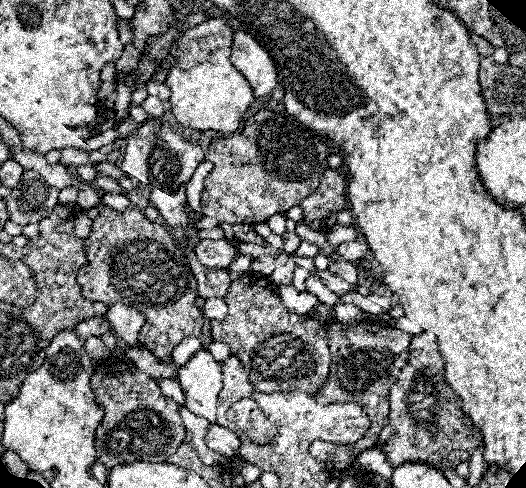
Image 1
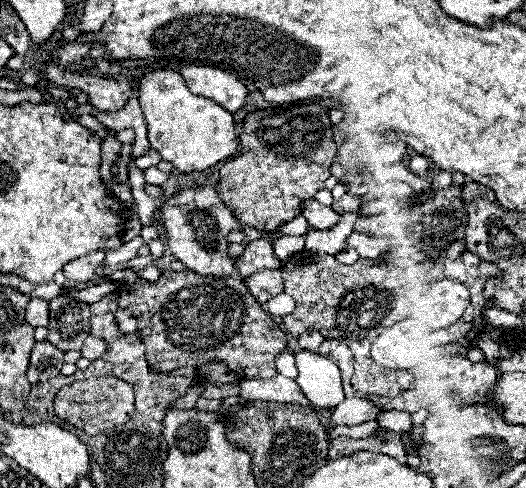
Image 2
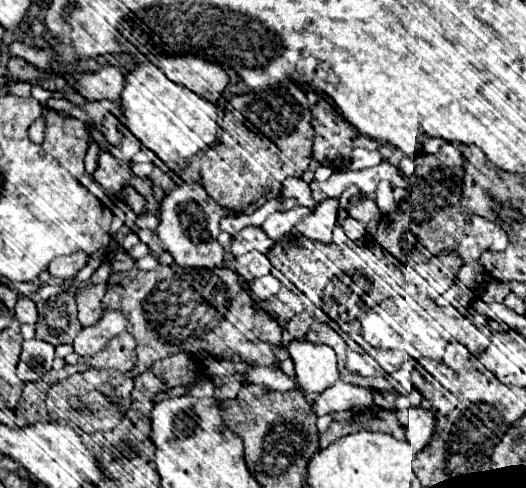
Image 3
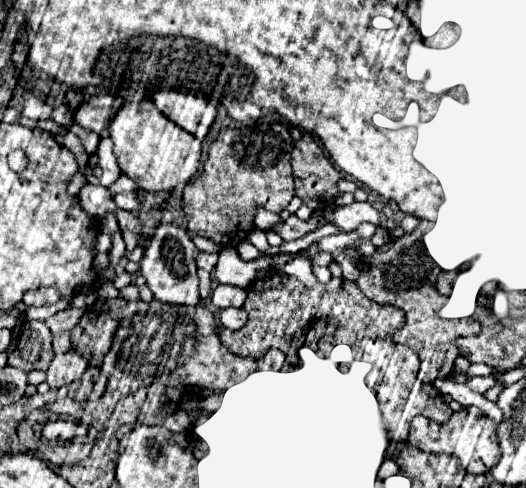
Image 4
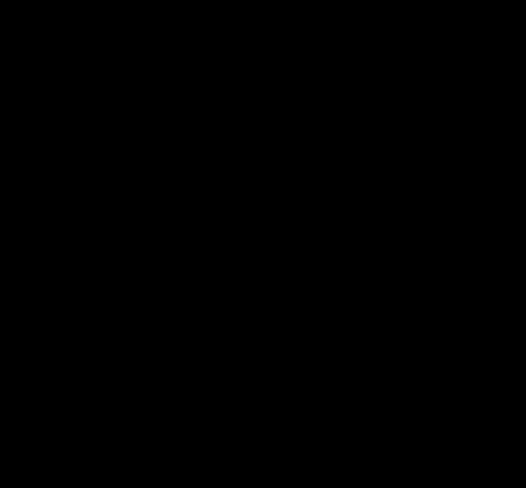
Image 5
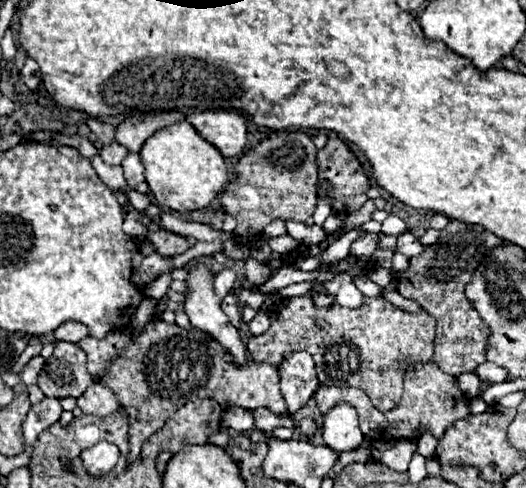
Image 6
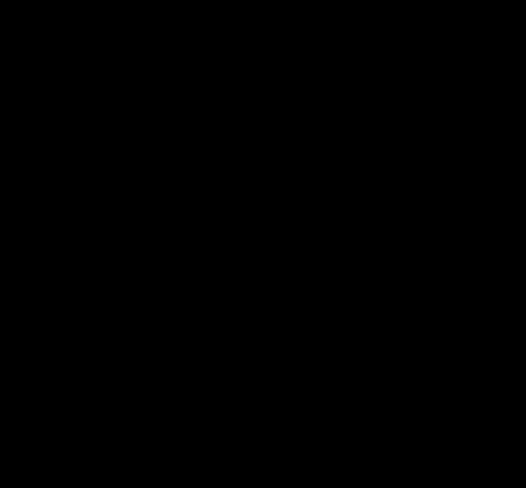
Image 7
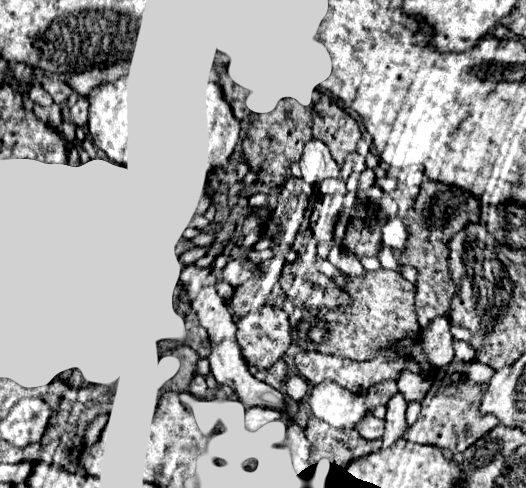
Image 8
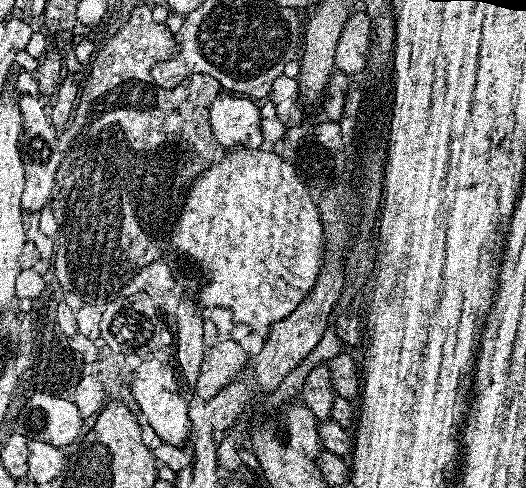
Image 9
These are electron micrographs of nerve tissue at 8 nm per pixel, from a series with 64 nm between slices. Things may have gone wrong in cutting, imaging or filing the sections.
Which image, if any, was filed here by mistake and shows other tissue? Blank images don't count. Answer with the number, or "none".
9

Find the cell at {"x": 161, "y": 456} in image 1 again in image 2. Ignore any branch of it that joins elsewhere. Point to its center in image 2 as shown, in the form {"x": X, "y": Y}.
{"x": 288, "y": 443}

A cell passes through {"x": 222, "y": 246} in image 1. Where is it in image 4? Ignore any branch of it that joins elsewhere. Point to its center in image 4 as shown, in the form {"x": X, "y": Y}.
{"x": 232, "y": 270}

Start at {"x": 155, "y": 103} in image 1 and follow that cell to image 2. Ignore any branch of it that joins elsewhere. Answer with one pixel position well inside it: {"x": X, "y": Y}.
{"x": 154, "y": 177}

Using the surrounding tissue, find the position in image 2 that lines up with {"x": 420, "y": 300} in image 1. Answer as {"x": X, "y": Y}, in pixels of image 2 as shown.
{"x": 477, "y": 154}

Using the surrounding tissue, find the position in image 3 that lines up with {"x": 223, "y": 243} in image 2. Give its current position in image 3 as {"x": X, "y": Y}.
{"x": 206, "y": 230}

